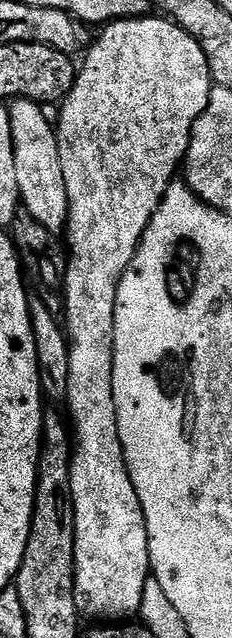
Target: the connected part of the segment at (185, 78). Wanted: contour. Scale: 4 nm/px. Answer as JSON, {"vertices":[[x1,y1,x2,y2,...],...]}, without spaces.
{"vertices":[[121,17,105,26,104,31,100,35,100,40,92,47,92,52,88,55,88,60,84,63,84,68,80,67,76,76,76,83,73,85,73,89,66,98,63,100,64,108,60,111,60,123,58,119,58,126,56,127,56,136,58,137,58,149,60,150,60,156,62,157,62,173,66,177,66,191,68,193,68,226,66,228,66,236,68,235,68,245,66,244,66,256,67,256,67,271,65,273,65,279,62,284,62,294,64,297,64,307,66,310,66,318,68,317,68,323,66,319,66,334,68,336,68,356,70,357,70,369,68,370,68,382,66,384,66,390,68,390,68,411,67,414,70,416,70,434,74,440,74,446,72,448,72,472,70,473,70,489,72,490,72,504,74,505,74,521,76,522,76,540,74,541,74,557,76,558,76,580,74,581,74,593,76,594,76,609,80,612,81,616,87,617,88,615,92,618,92,621,128,621,133,618,132,615,135,611,139,612,144,606,144,590,148,584,150,578,150,564,148,562,148,534,146,533,146,517,142,513,142,501,138,501,138,489,134,489,134,481,130,477,128,472,128,458,124,455,124,443,120,439,118,433,118,413,116,412,116,406,114,405,114,309,116,308,116,298,118,297,118,285,122,281,122,277,126,273,126,269,132,266,136,251,140,247,142,237,146,233,146,229,150,225,154,213,161,210,162,204,160,203,164,199,164,194,168,191,168,186,172,183,172,178,176,175,176,170,181,170,182,164,187,160,188,157,188,146,192,141,192,130,194,125,200,117,202,117,204,111,208,107,208,102,212,97,212,91,214,88,214,80,212,77,212,70,208,67,208,58,204,50,200,48,200,43,193,35,188,34,187,31,175,23,171,18,160,17,164,19,152,19,153,17]]}

